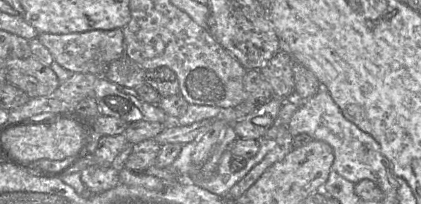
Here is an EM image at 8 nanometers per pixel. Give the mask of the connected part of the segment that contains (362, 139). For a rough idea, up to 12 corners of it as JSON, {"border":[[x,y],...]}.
{"border":[[326,89],[288,129],[329,144],[331,170],[354,184],[392,176],[377,141],[344,117]]}

